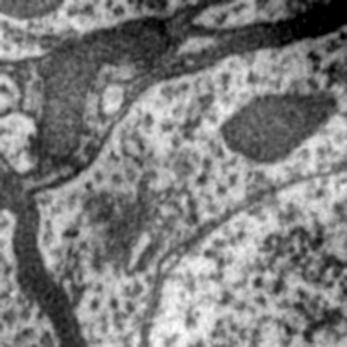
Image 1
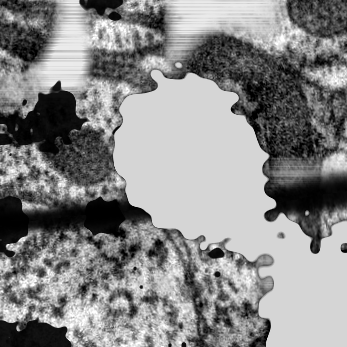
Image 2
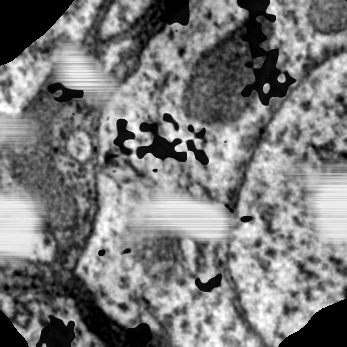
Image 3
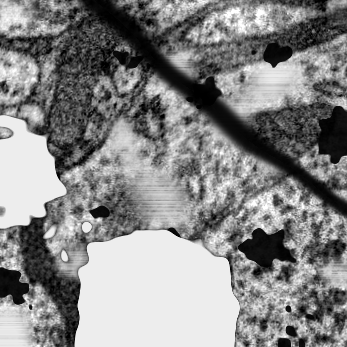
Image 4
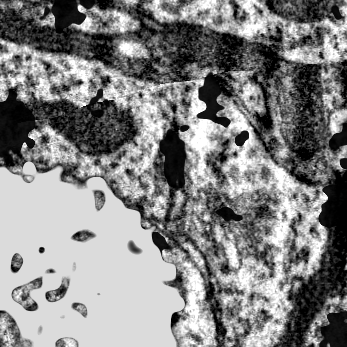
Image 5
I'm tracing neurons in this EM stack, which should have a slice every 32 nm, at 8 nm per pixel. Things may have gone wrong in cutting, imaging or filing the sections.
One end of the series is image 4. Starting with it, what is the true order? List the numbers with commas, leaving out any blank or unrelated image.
4, 3, 1, 5, 2

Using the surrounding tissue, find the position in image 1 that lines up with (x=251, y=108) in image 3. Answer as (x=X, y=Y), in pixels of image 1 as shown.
(x=274, y=166)

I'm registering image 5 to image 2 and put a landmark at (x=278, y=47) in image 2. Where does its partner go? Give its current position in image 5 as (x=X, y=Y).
(x=257, y=34)

